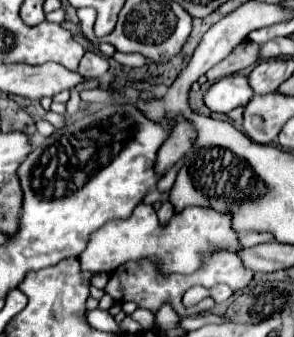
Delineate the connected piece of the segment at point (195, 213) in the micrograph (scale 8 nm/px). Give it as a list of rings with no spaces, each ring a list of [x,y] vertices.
[[[137,205],[127,219],[111,221],[101,231],[91,235],[87,249],[79,255],[81,269],[89,273],[105,271],[121,267],[127,261],[151,259],[161,275],[191,275],[203,267],[203,257],[215,251],[231,251],[239,253],[243,245],[239,243],[239,235],[231,225],[231,215],[221,213],[213,207],[185,207],[181,213],[175,213],[167,223],[161,223],[153,205]]]

